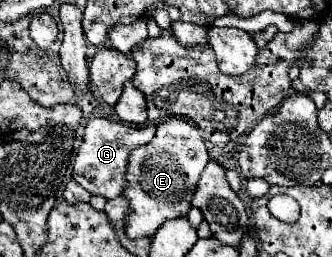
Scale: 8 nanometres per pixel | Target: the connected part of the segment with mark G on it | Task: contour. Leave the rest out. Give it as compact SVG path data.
M89 119L85 131L83 131L83 143L77 151L75 165L73 165L73 179L85 187L91 195L103 195L107 199L113 199L123 193L125 187L125 175L127 175L127 159L133 149L147 145L155 135L157 125L125 125L119 121L109 119Z

